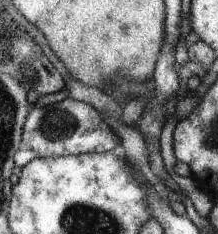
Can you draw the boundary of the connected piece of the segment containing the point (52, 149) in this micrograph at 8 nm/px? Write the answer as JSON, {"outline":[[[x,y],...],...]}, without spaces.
{"outline":[[[70,97],[50,106],[33,106],[33,111],[28,113],[24,127],[25,147],[35,151],[39,157],[65,157],[68,155],[80,156],[87,154],[102,154],[119,150],[120,136],[106,124],[101,114],[84,101],[74,100]]]}

